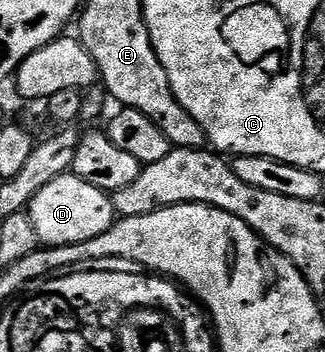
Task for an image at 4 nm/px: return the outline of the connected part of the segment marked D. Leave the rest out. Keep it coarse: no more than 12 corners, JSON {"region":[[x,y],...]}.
{"region":[[72,171],[27,212],[51,249],[87,243],[115,220],[112,196]]}

